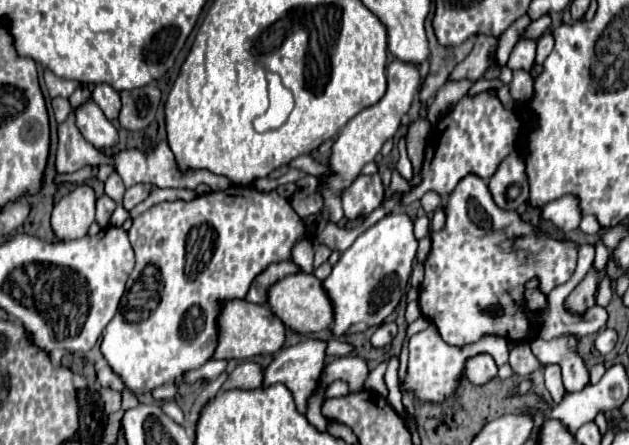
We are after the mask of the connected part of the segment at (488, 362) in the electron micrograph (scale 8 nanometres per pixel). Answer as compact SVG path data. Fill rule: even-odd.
M481 353L481 355L469 359L469 365L467 365L469 383L487 385L495 377L497 377L497 365L495 365L493 357L489 357L487 353Z

